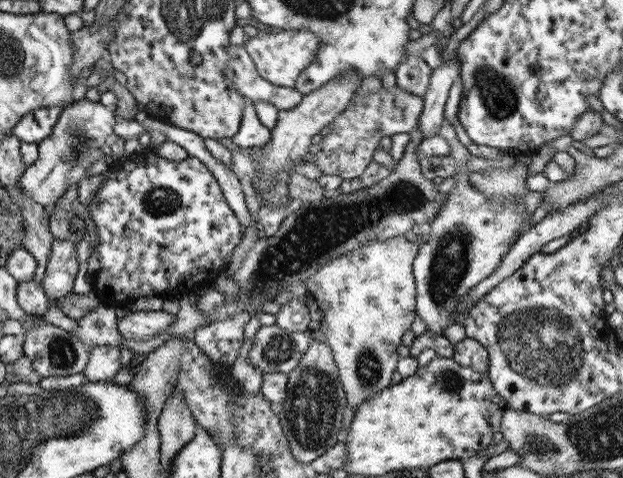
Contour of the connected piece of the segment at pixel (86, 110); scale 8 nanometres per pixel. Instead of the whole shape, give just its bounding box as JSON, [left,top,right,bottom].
[18,98,115,208]

